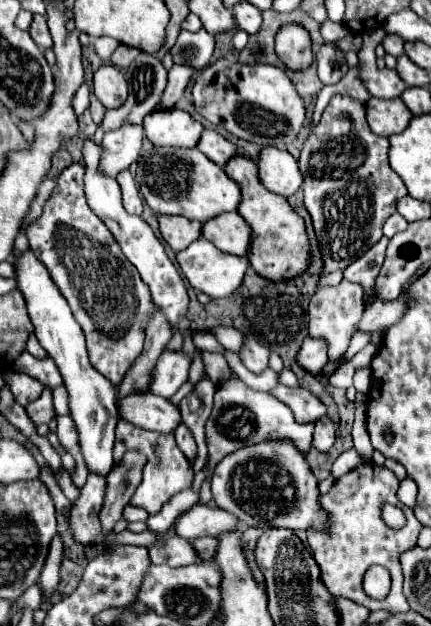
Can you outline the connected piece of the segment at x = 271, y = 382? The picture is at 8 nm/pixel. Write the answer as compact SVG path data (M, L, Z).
M226 353L224 355L226 359L228 359L228 363L230 363L230 367L232 367L232 371L240 377L240 381L244 381L250 389L254 389L254 391L270 391L270 389L274 389L280 381L278 381L278 373L276 371L272 371L272 369L266 369L266 373L262 373L262 375L254 375L254 373L250 373L244 365L242 365L242 361L240 361L240 357L236 355L236 353Z

